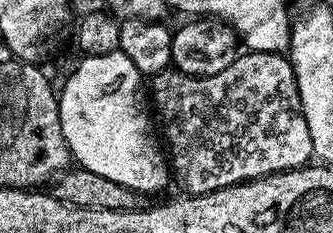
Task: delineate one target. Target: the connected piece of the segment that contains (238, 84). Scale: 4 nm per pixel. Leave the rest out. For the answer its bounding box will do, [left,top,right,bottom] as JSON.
[150,51,313,196]

